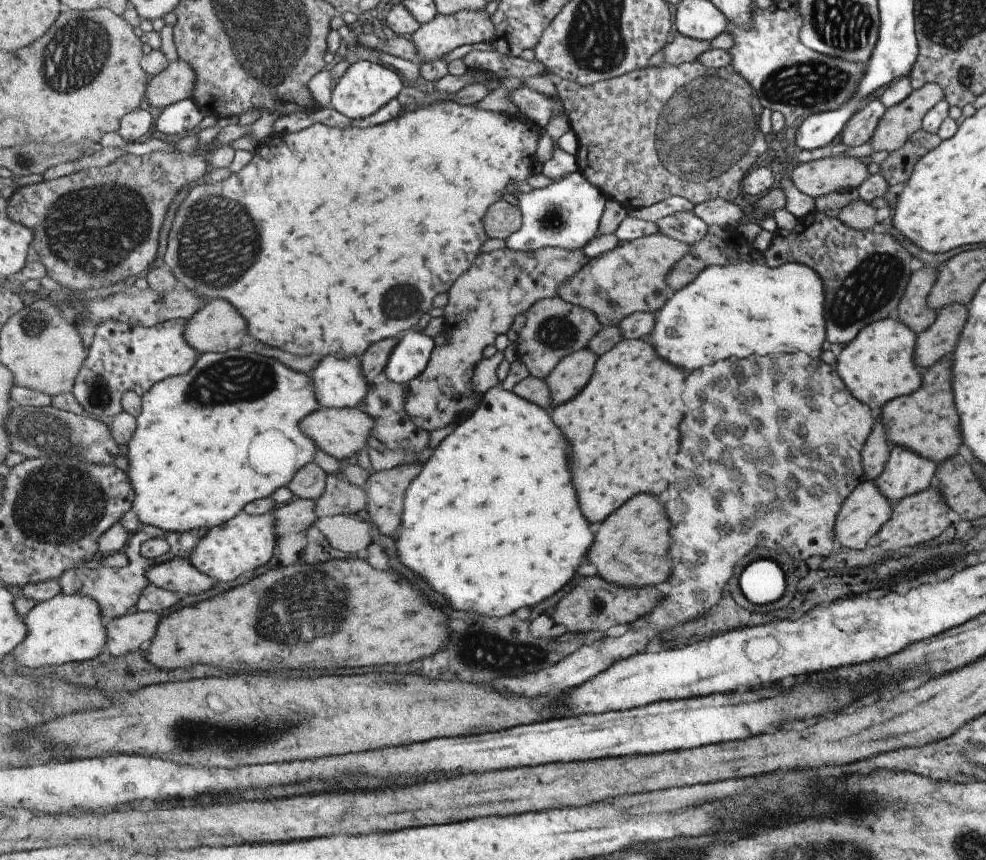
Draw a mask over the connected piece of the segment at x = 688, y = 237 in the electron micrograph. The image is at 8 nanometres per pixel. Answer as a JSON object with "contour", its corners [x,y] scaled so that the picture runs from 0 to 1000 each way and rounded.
{"contour":[[[701,245],[688,247],[665,258],[668,271],[678,277],[702,285],[716,273],[718,263]]]}

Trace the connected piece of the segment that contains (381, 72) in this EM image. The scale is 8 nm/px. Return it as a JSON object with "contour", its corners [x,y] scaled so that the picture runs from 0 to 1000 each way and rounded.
{"contour":[[[364,71],[357,74],[343,93],[337,107],[336,124],[354,137],[370,137],[370,135],[384,130],[392,119],[403,114],[409,100],[412,100],[410,91],[397,77]]]}

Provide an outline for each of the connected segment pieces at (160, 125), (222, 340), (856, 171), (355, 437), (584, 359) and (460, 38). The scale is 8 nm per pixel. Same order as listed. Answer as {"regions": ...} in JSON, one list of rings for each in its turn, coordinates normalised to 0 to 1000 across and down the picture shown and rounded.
{"regions":[[[[196,114],[188,115],[165,127],[158,140],[158,149],[169,158],[184,158],[198,151],[208,135]]],[[[228,348],[210,349],[189,381],[191,397],[202,412],[229,410],[244,405],[253,377],[241,358]]],[[[837,183],[819,190],[810,190],[803,198],[804,216],[823,230],[849,222],[868,220],[880,205],[878,191],[869,183]]],[[[329,473],[311,485],[304,497],[319,510],[324,523],[333,526],[348,536],[364,528],[366,523],[374,523],[372,516],[376,506],[379,507],[377,503],[381,499],[381,491],[375,481],[372,481],[372,478],[362,473],[348,473],[347,476]]],[[[593,403],[575,413],[553,442],[560,453],[562,472],[573,470],[587,460],[602,435],[605,412]]],[[[491,10],[487,13],[469,12],[467,15],[450,17],[445,15],[439,23],[428,29],[418,40],[417,47],[424,53],[428,72],[442,71],[451,67],[451,63],[459,60],[466,53],[482,51],[482,49],[496,49],[503,40],[500,17]]]]}

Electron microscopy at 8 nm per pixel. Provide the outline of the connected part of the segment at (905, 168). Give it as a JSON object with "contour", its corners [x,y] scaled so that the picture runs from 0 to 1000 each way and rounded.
{"contour":[[[935,149],[930,150],[910,173],[904,176],[892,192],[894,205],[906,214],[919,214],[928,190],[937,180],[952,170],[954,165],[949,155],[938,153]]]}

